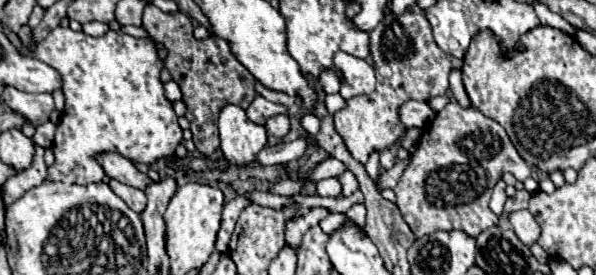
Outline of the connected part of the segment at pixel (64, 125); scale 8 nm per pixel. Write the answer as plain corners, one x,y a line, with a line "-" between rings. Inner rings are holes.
56,27
42,43
36,45
32,57
42,59
42,63
60,73
62,91
66,97
66,107
56,127
56,139
52,147
56,161
52,167
48,167
50,181
76,185
98,183
106,175
95,160
96,153
100,151
118,151
130,161
150,165
156,159
172,155
174,149
182,143
182,129
176,121
172,103
164,95
164,83
160,81
162,61
156,55
152,39
136,39
124,31
108,31
102,37
92,37
84,31

